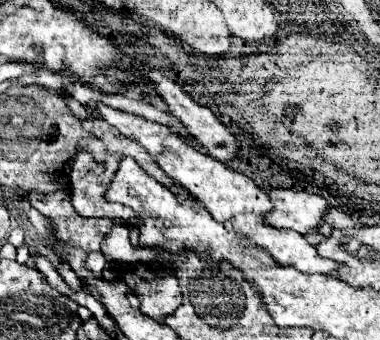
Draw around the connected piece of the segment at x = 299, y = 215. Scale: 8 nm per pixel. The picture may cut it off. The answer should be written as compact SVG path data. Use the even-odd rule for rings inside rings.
M269 189L269 199L273 209L265 213L265 223L279 229L293 229L297 233L313 231L329 209L325 199L305 191L295 193L291 189Z

